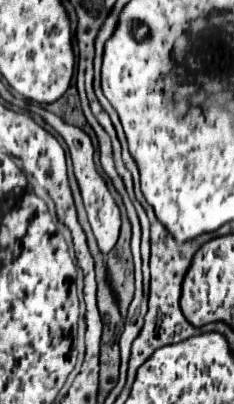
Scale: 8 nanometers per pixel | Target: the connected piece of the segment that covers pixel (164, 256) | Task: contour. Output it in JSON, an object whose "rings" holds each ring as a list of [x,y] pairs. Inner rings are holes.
{"rings":[[[148,208],[144,210],[148,220],[150,220],[150,296],[148,296],[148,312],[144,316],[144,326],[140,330],[140,334],[136,336],[136,340],[132,342],[132,350],[130,350],[130,362],[128,362],[128,372],[134,374],[138,370],[138,366],[150,358],[150,354],[166,344],[174,344],[180,340],[186,340],[194,334],[200,334],[202,328],[196,328],[192,324],[188,324],[188,320],[184,318],[182,310],[180,310],[180,288],[182,288],[182,278],[186,276],[186,270],[192,264],[192,258],[196,254],[196,250],[208,242],[212,238],[212,234],[202,234],[200,238],[194,238],[194,242],[184,242],[178,244],[172,240],[172,236],[164,230],[164,226],[156,220],[154,210]]]}

